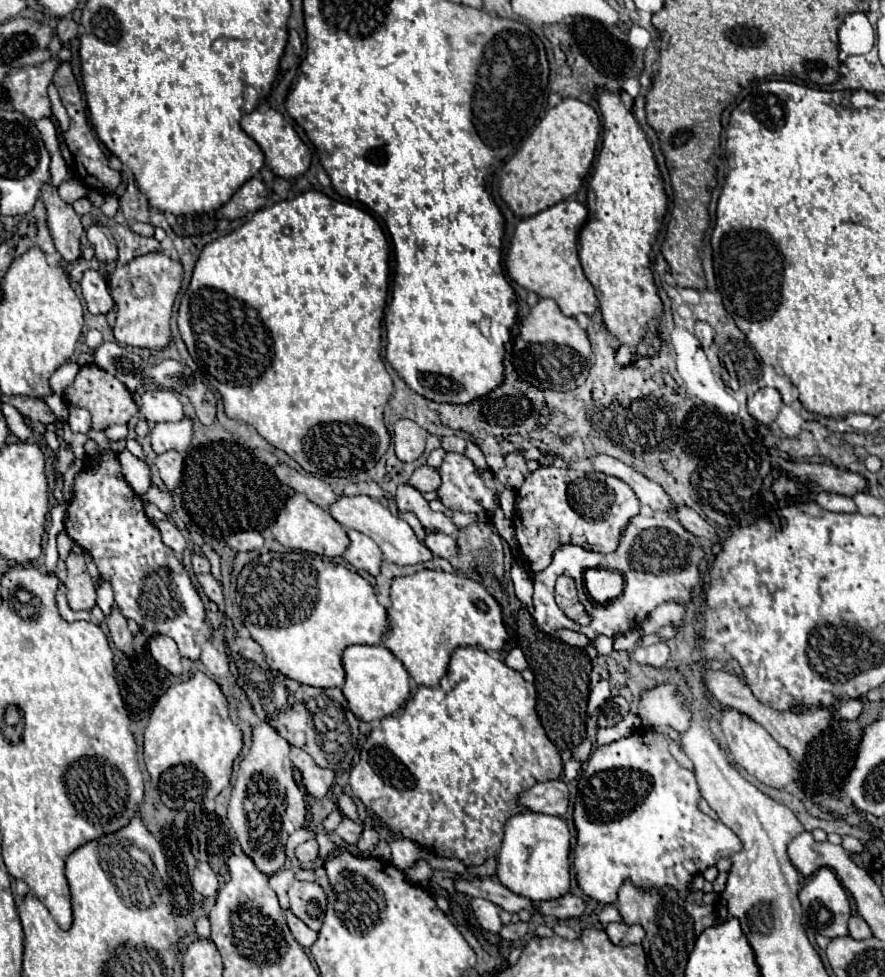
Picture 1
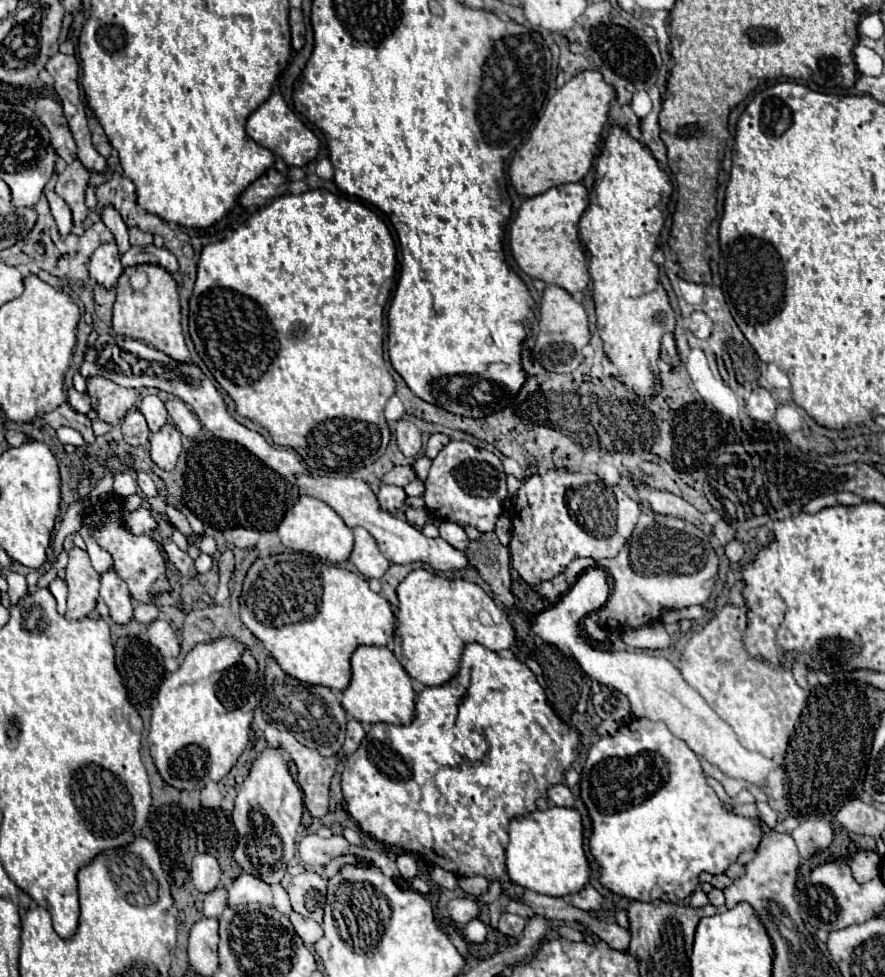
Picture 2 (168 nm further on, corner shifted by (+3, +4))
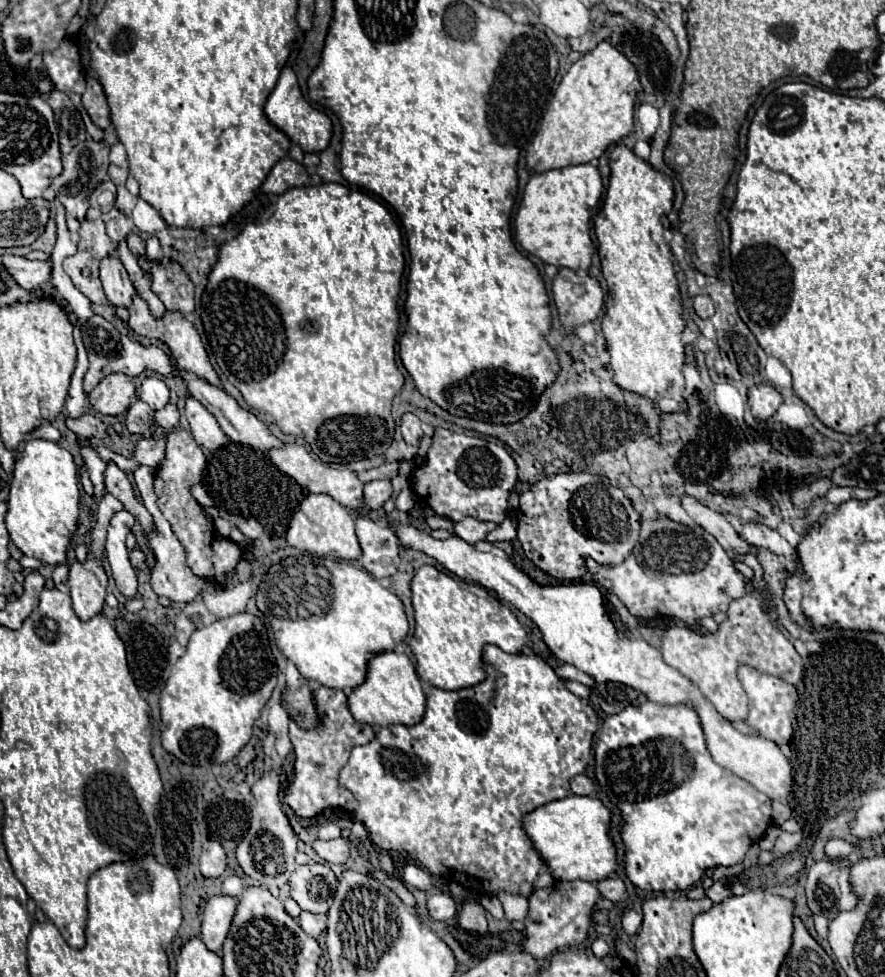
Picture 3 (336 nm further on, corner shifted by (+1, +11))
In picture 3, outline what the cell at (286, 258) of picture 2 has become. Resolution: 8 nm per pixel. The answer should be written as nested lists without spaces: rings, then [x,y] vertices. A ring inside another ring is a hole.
[[[318,184],[318,186],[300,186],[290,188],[278,196],[276,204],[272,204],[256,222],[244,226],[244,230],[222,244],[218,250],[218,260],[208,274],[208,284],[202,294],[202,324],[206,330],[208,344],[212,348],[214,360],[220,366],[222,374],[242,392],[244,402],[264,414],[270,414],[280,430],[290,436],[304,438],[312,452],[322,462],[350,464],[356,460],[372,458],[384,454],[394,436],[394,420],[390,414],[392,398],[404,386],[404,376],[396,368],[396,336],[398,336],[398,294],[404,272],[404,256],[402,256],[402,236],[400,230],[390,216],[390,212],[374,200],[370,194],[360,190],[350,190],[342,184]]]

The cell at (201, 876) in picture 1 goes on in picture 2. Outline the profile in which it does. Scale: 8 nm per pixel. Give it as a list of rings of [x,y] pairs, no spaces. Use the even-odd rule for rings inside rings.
[[[200,853],[194,857],[190,875],[192,875],[194,887],[202,893],[210,893],[212,889],[216,889],[222,879],[222,871],[220,871],[216,857],[212,857],[208,853]]]

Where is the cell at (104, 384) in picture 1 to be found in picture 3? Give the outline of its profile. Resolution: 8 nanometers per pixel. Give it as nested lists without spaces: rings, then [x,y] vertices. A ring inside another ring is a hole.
[[[108,374],[88,394],[88,398],[98,414],[120,416],[128,410],[134,398],[134,382],[126,374]]]

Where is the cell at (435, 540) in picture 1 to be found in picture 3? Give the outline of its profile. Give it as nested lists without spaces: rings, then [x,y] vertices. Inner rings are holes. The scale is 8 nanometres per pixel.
[[[464,518],[460,522],[454,522],[454,534],[470,544],[476,544],[486,538],[486,532],[494,530],[497,526],[493,522],[480,522],[474,518]]]

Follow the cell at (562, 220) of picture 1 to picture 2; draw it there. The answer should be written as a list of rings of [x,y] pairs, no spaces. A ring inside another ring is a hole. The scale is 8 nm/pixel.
[[[564,183],[542,195],[528,197],[510,227],[510,249],[518,267],[534,279],[564,287],[572,295],[584,291],[590,275],[578,237],[578,221],[588,203],[588,189],[582,183]]]

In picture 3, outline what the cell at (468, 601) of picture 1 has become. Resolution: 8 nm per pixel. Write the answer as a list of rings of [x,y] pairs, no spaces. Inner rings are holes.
[[[424,564],[414,574],[410,590],[416,626],[408,646],[416,658],[416,672],[420,680],[436,688],[460,690],[484,680],[484,644],[496,644],[510,654],[518,654],[526,644],[526,632],[510,608],[480,584],[454,578],[430,564]]]

